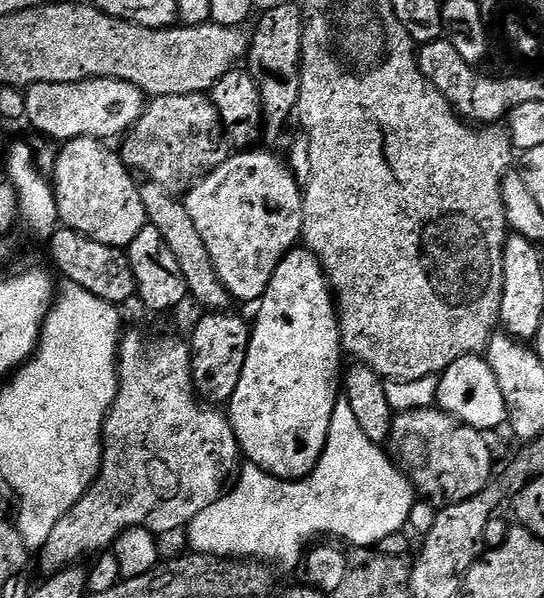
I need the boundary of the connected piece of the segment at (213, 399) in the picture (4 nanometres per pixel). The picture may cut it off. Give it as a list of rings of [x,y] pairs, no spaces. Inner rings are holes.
[[[222,311],[201,314],[201,319],[197,321],[196,328],[192,331],[192,355],[188,352],[187,345],[180,339],[171,339],[168,335],[156,335],[151,339],[150,336],[142,335],[138,331],[125,330],[123,332],[118,348],[120,387],[116,390],[116,400],[112,402],[112,408],[108,410],[108,416],[104,422],[104,456],[100,458],[100,473],[96,476],[87,493],[64,514],[58,521],[58,525],[54,525],[54,530],[51,531],[44,550],[39,552],[38,555],[40,567],[44,570],[44,573],[62,571],[69,565],[76,565],[84,561],[80,559],[86,558],[87,555],[93,554],[92,556],[95,556],[97,553],[107,552],[115,544],[117,537],[131,527],[141,527],[151,531],[157,537],[164,537],[167,531],[176,531],[179,527],[180,530],[187,528],[192,519],[198,517],[198,513],[202,513],[202,509],[206,509],[224,498],[226,494],[224,486],[227,485],[228,479],[233,478],[232,480],[235,480],[237,478],[235,475],[236,470],[240,467],[240,463],[242,464],[242,452],[240,442],[236,439],[236,434],[232,428],[231,419],[228,418],[221,408],[219,411],[218,408],[211,407],[208,403],[227,404],[231,400],[234,389],[238,389],[238,377],[242,377],[242,369],[246,365],[250,327],[247,322],[244,324],[238,316],[232,314]],[[196,391],[208,403],[200,404]]]

